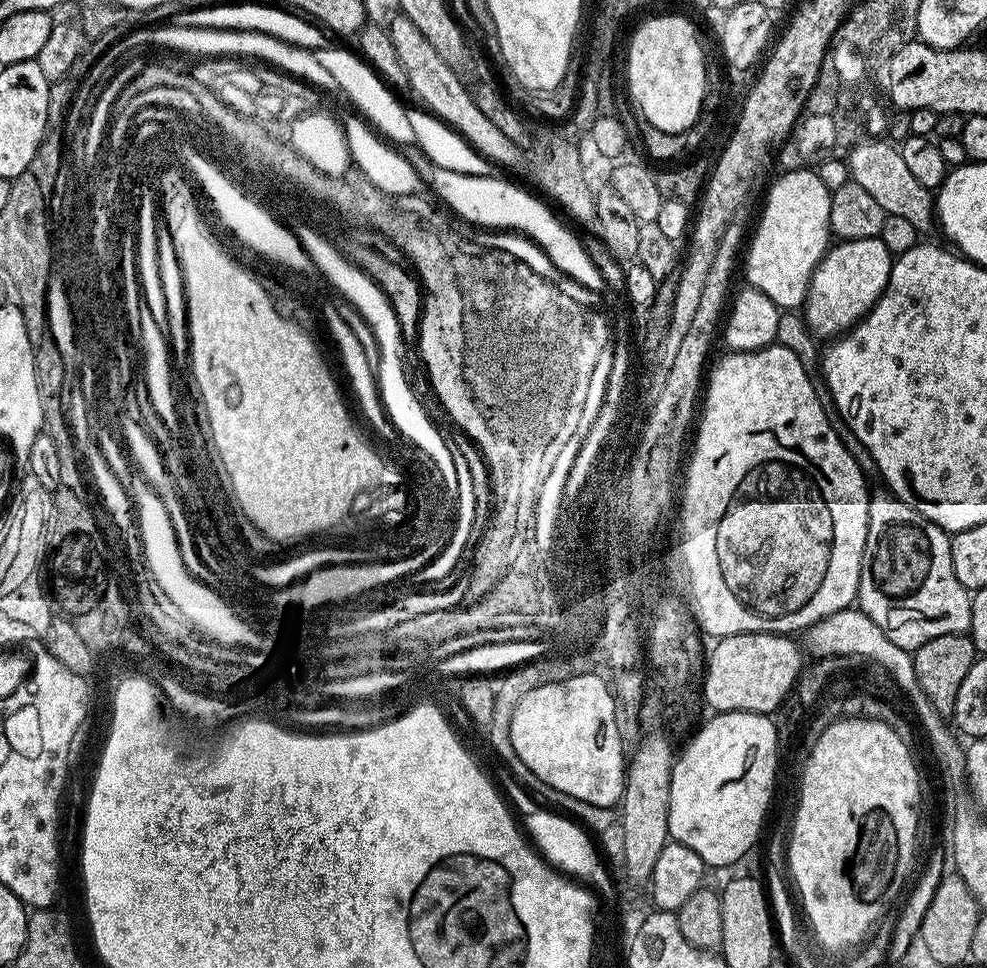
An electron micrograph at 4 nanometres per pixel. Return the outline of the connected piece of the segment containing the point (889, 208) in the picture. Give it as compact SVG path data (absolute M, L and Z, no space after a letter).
M866 138L849 156L846 156L846 163L851 179L858 185L862 186L862 190L867 190L874 199L878 201L878 206L882 206L882 210L889 216L897 216L898 218L906 218L910 222L914 222L917 230L924 230L928 224L928 212L930 216L930 205L933 203L934 196L929 189L922 186L922 182L918 182L918 178L914 178L914 174L910 174L906 162L902 162L902 154L899 147L893 146L887 139Z

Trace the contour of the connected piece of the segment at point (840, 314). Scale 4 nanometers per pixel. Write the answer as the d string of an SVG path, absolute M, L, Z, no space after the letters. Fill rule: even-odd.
M879 236L833 243L816 267L808 287L809 326L816 332L838 334L867 316L886 290L893 259Z

